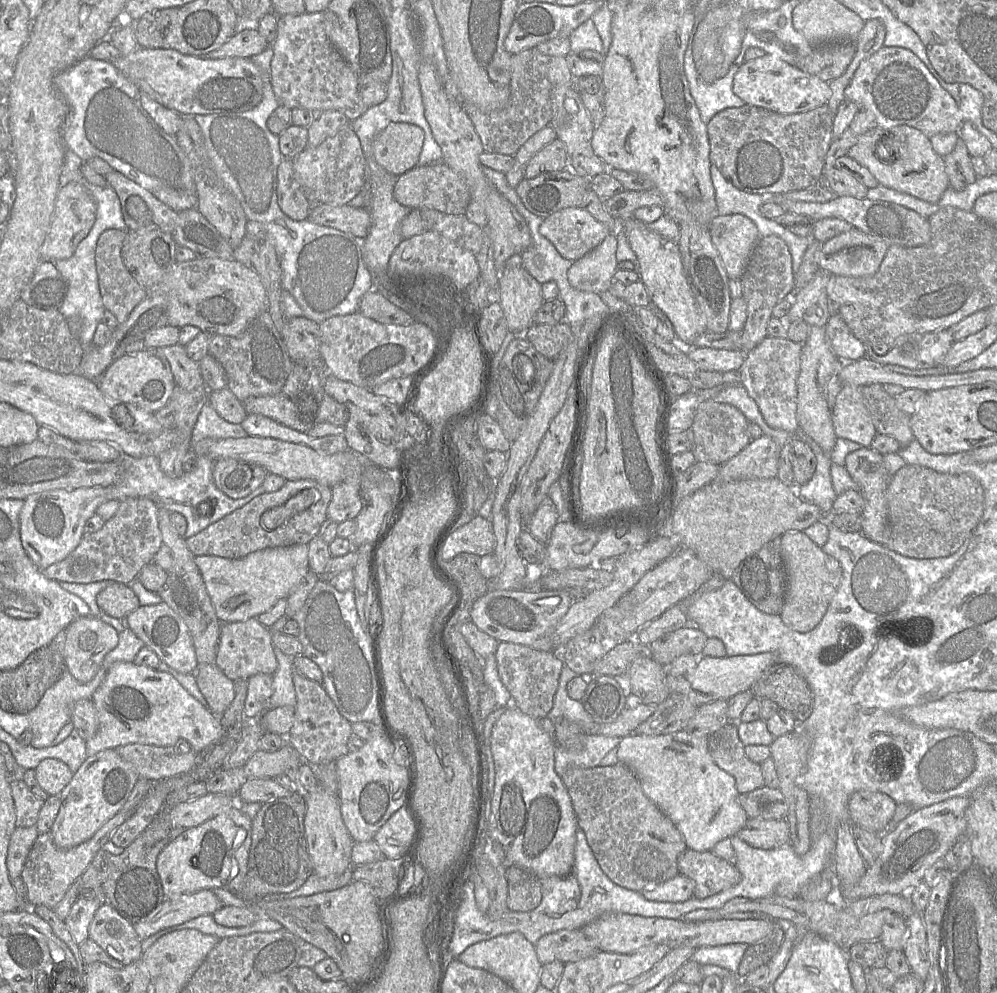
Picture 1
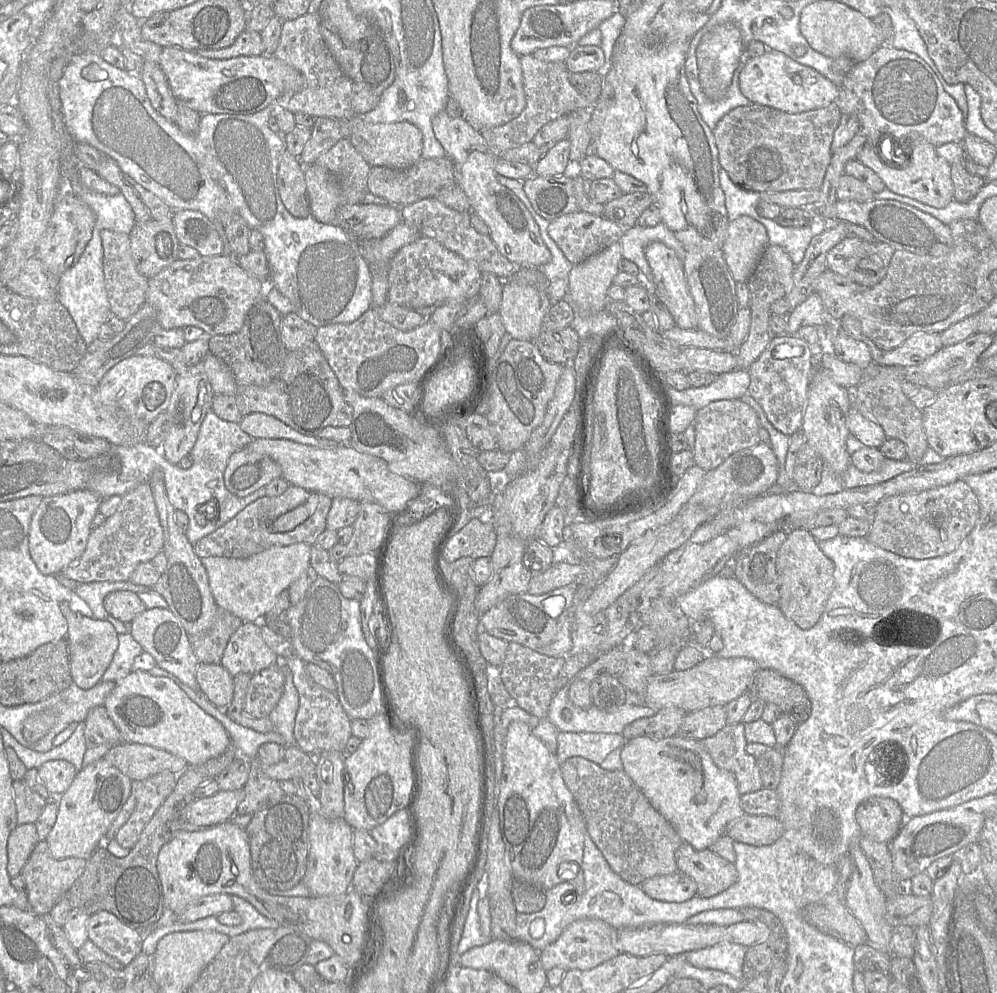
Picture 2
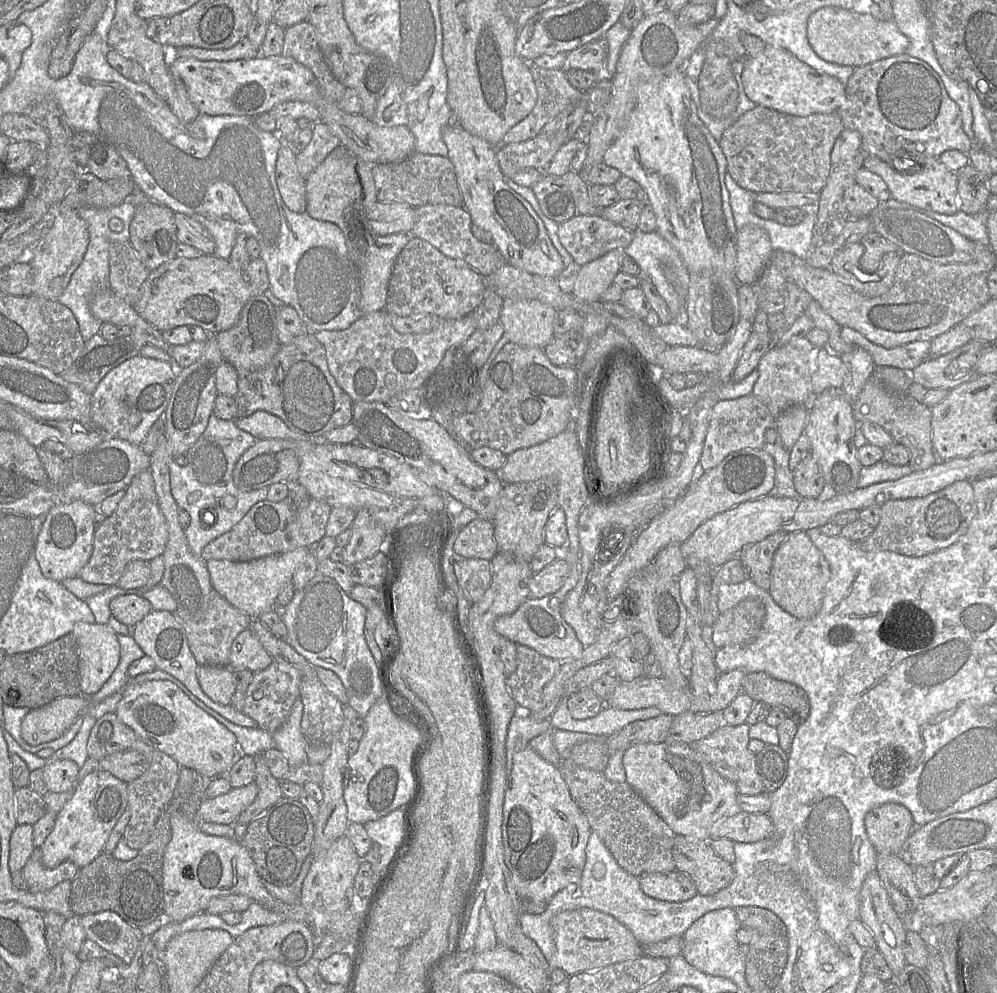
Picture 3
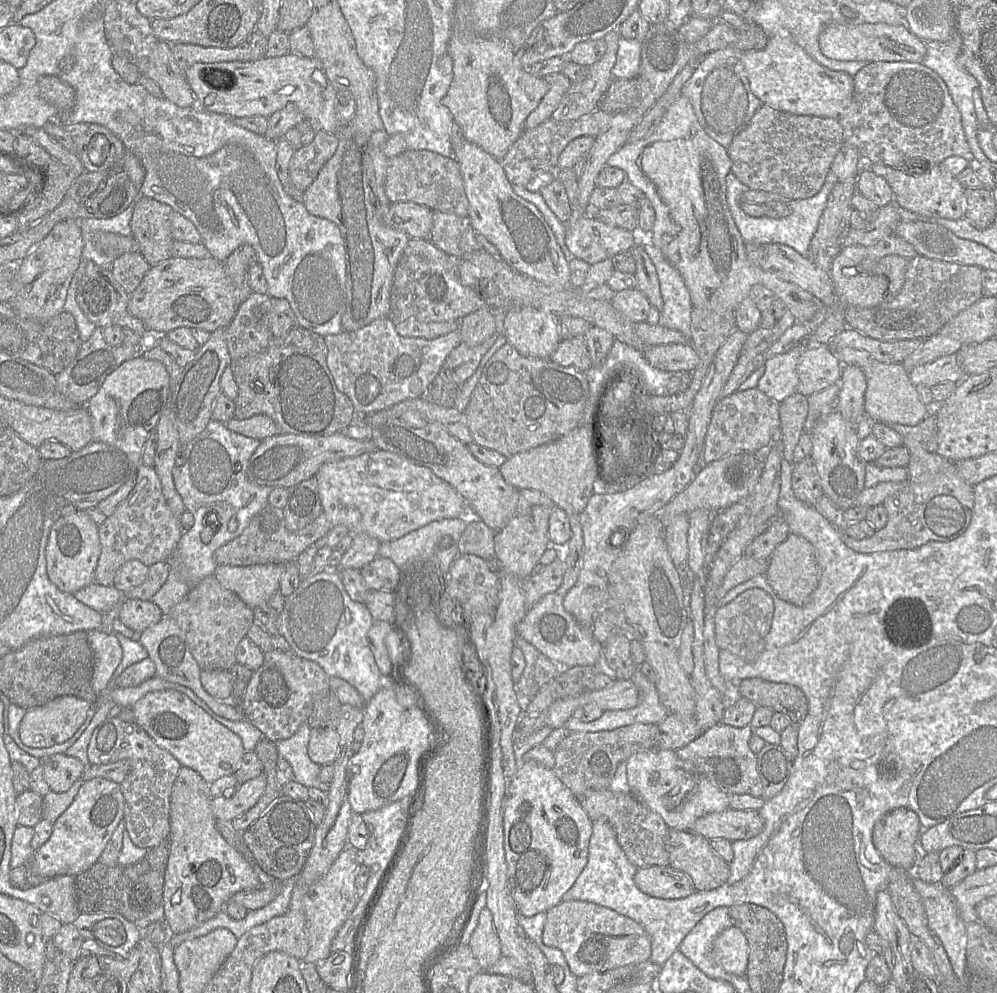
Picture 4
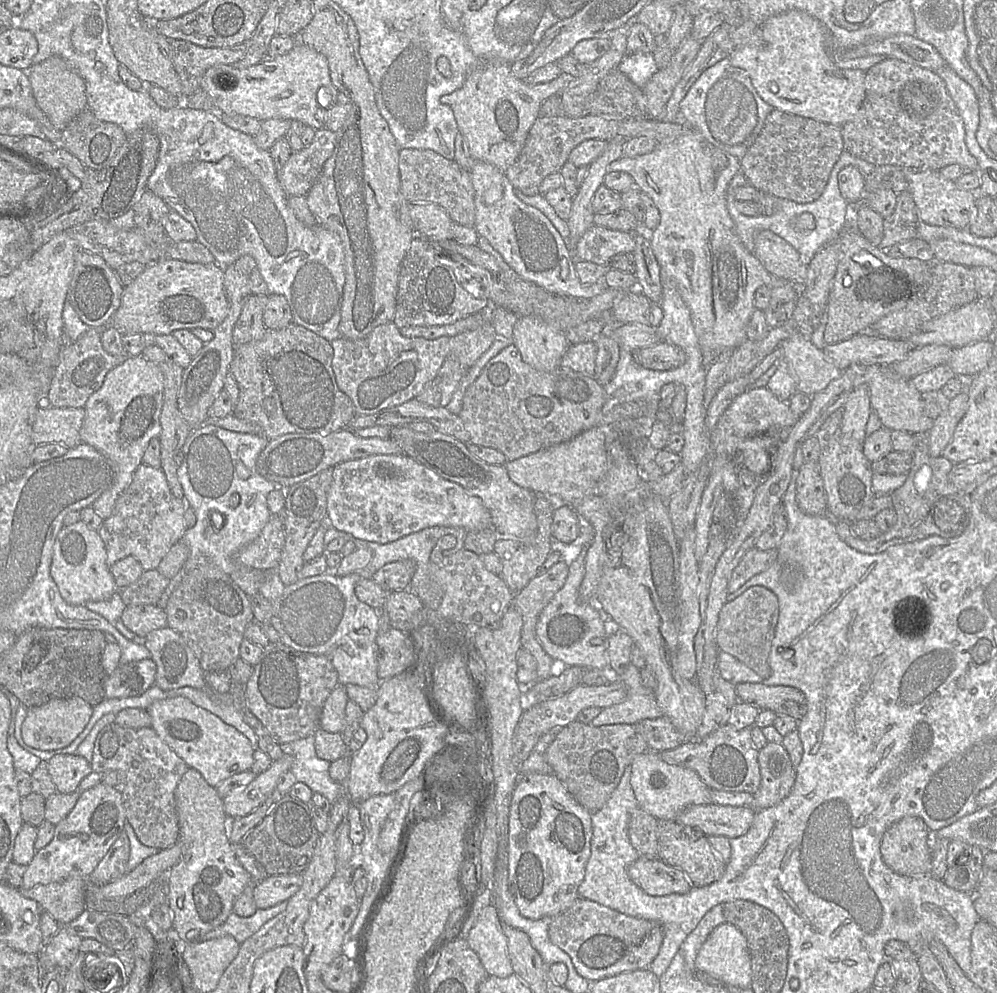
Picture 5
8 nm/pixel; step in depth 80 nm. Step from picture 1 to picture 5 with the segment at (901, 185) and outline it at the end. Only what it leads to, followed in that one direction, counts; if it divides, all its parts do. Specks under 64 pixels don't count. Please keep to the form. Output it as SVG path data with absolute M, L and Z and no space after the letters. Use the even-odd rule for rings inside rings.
M939 171L911 173L907 178L907 191L913 197L919 220L929 225L968 229L975 217L977 192L959 188L955 181L944 178Z

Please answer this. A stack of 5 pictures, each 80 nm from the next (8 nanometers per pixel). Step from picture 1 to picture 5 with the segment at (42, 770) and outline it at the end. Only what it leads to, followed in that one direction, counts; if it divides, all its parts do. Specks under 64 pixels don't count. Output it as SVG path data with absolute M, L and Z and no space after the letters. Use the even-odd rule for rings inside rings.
M57 754L46 762L49 775L61 794L75 792L81 780L93 771L91 763L77 754Z

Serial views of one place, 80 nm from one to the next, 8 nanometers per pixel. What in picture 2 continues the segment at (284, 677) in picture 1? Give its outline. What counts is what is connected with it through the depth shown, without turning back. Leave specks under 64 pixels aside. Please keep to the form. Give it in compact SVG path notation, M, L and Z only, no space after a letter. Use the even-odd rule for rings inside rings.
M277 656L276 664L283 670L285 682L281 698L270 713L269 719L274 725L274 731L283 736L286 746L296 745L294 724L299 708L299 697L285 658Z

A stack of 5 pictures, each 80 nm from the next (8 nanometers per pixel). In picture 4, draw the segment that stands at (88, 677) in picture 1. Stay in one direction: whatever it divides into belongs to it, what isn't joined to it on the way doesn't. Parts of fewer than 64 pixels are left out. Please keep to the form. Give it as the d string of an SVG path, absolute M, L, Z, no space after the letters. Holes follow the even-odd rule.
M100 629L87 631L87 641L94 658L92 688L99 695L108 690L110 680L121 662L122 649L113 633Z

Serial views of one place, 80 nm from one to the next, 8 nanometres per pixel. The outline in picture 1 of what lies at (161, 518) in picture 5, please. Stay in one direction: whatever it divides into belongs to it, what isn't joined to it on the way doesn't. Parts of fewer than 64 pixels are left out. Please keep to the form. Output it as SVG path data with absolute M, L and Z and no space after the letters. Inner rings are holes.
M127 497L120 502L115 515L93 533L84 534L76 549L64 560L41 569L50 580L58 582L90 583L112 580L124 584L134 580L140 569L154 559L162 546L158 525L159 508L144 497Z

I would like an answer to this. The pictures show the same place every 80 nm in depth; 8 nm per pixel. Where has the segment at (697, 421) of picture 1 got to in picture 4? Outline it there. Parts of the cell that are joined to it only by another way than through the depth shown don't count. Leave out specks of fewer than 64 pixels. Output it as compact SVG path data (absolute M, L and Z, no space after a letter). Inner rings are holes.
M757 388L736 391L716 404L702 450L702 459L710 464L742 452L766 451L773 445L772 432L780 428L780 404Z

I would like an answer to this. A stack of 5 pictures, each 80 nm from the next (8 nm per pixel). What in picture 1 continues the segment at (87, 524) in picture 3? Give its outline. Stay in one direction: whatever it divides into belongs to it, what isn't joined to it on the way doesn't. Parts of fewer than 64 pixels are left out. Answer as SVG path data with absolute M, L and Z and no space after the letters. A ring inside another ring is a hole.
M117 485L51 490L30 495L24 500L19 514L22 546L40 570L60 562L79 545L85 534L85 523L101 504L109 500L121 502L126 498Z

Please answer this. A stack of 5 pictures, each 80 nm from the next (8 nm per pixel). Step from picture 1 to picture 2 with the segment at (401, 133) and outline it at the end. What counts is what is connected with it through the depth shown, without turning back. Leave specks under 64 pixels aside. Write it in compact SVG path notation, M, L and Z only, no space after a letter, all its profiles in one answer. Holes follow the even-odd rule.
M355 114L347 120L347 138L370 166L404 170L420 160L423 140L421 131L415 125L406 121L373 124L365 122L361 116Z

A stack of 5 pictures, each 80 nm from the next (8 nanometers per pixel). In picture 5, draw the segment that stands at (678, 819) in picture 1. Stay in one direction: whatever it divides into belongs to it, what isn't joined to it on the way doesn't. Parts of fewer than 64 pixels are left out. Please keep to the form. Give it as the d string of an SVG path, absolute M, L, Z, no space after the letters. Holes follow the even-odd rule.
M648 750L637 755L630 767L630 782L639 807L658 820L675 821L689 806L713 804L711 789L695 771L666 763L660 758L659 752Z

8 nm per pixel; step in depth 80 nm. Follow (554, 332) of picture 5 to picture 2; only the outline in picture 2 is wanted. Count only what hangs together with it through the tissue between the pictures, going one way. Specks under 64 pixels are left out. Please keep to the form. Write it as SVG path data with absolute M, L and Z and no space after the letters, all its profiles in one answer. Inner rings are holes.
M503 280L502 299L499 307L503 325L512 339L534 341L544 329L544 318L548 313L552 300L547 293L532 286L521 285Z

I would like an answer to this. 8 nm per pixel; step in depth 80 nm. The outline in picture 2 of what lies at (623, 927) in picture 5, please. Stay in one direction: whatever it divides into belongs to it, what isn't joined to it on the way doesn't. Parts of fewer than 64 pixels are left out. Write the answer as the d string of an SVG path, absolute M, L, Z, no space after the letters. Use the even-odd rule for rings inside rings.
M598 919L576 920L568 925L557 940L540 952L543 969L547 972L553 967L566 970L589 970L619 954L616 948L617 930Z

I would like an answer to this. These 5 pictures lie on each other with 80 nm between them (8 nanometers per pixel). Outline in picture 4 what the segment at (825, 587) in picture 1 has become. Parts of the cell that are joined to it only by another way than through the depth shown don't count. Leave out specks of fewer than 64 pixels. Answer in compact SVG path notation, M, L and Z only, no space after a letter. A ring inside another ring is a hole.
M790 533L774 549L765 575L768 584L780 599L795 606L805 605L817 588L820 579L820 567L813 545L802 536Z

